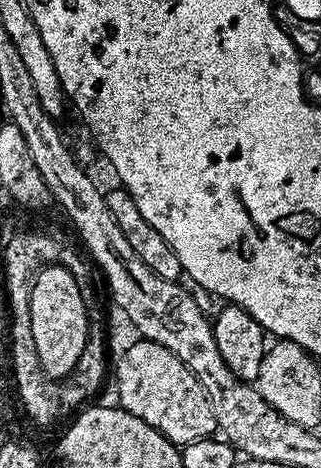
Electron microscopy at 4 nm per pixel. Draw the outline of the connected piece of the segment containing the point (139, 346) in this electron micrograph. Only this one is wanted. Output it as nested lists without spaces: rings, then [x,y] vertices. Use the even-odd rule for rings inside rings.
[[[145,339],[135,342],[123,351],[114,369],[114,377],[118,380],[117,404],[163,433],[173,445],[181,447],[211,436],[218,429],[218,424],[208,395],[196,375],[192,375],[192,371],[188,371],[188,367],[180,363],[172,351],[156,342]]]

